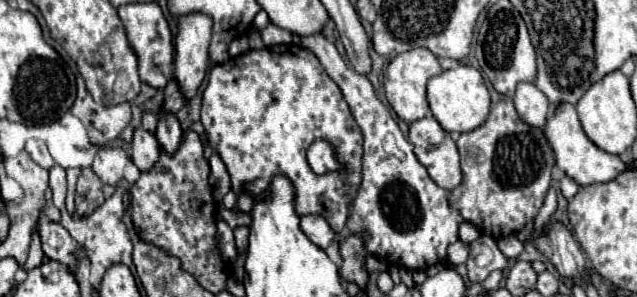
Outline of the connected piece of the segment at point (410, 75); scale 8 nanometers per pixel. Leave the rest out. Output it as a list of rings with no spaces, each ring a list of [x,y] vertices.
[[[424,47],[400,53],[390,61],[390,65],[384,73],[384,89],[386,89],[386,99],[388,99],[390,107],[402,121],[412,123],[430,113],[428,101],[426,101],[426,81],[438,73],[442,73],[438,57]]]

